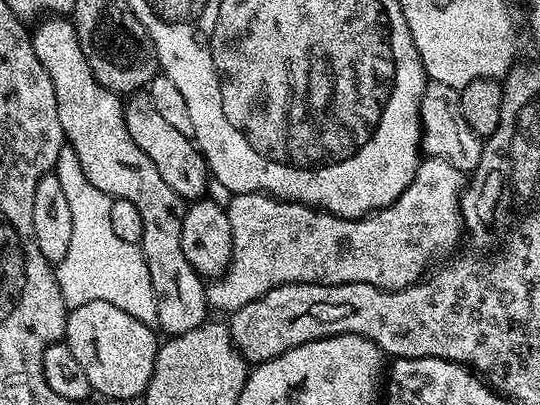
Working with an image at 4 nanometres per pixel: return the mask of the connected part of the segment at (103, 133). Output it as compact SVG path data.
M44 17L36 25L36 31L34 27L31 32L34 53L50 73L50 81L54 81L58 121L62 121L67 146L78 157L86 181L113 199L130 201L142 217L142 241L138 246L150 269L159 330L171 337L198 329L198 325L209 322L210 308L205 280L192 268L190 261L186 261L186 253L182 253L185 200L162 181L154 161L150 161L134 143L134 137L130 137L124 120L125 104L117 92L106 90L94 77L71 18Z

